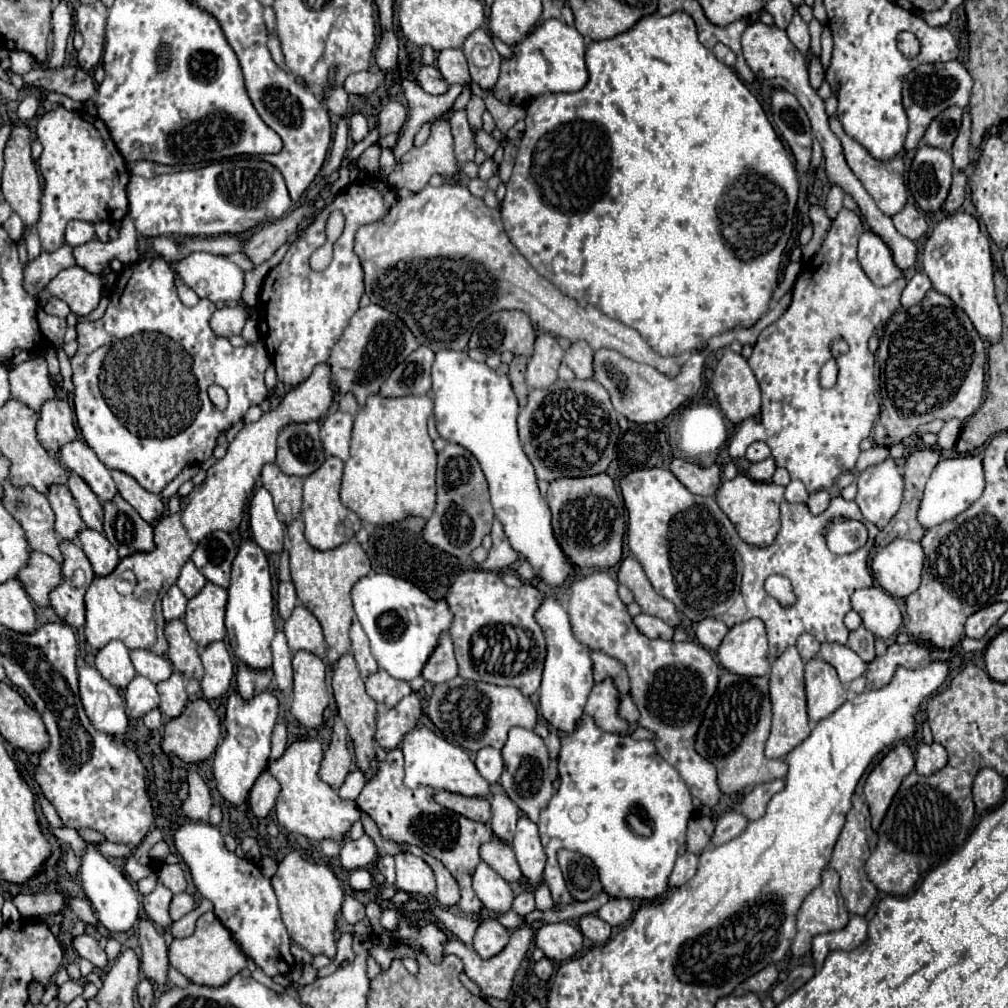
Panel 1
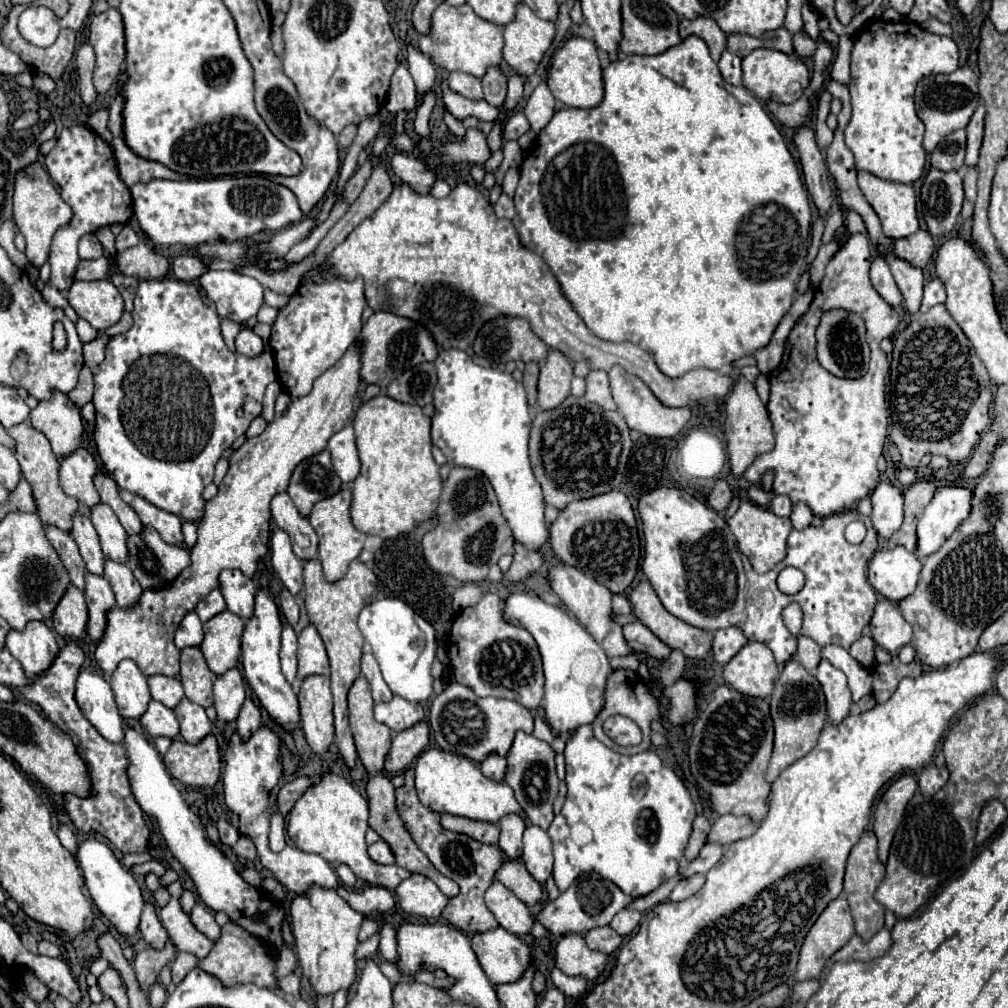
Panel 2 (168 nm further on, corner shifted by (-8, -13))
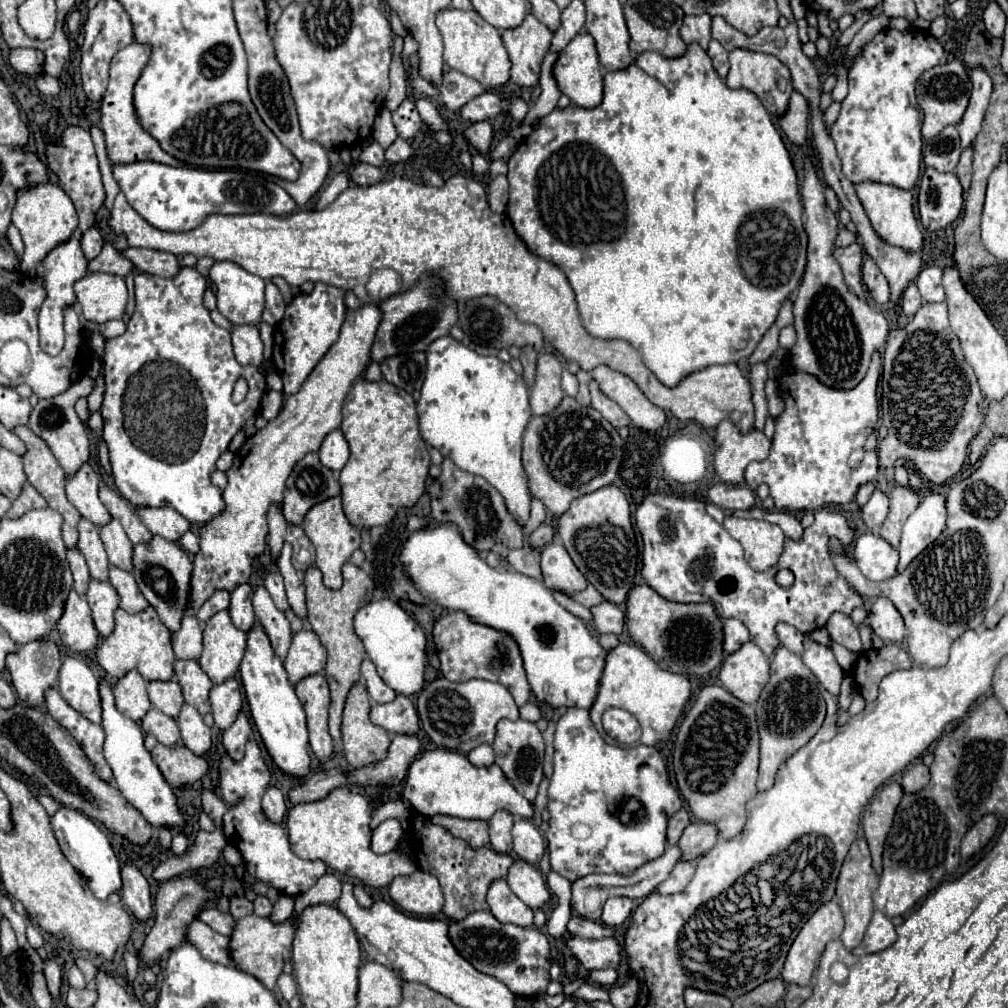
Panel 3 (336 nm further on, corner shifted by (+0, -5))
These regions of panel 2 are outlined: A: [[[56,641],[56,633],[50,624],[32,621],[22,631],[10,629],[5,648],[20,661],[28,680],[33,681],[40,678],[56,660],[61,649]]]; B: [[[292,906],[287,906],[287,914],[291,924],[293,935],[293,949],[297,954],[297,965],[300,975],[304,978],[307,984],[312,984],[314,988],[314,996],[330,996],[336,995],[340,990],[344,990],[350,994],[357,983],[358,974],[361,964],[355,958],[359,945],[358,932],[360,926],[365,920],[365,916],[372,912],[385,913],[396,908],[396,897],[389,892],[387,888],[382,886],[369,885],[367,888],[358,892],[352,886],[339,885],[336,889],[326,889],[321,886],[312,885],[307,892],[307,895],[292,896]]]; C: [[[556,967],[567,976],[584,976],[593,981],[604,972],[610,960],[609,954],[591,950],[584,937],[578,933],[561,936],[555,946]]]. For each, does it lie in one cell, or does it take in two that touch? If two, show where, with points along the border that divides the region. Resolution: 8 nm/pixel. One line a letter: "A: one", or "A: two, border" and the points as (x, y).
A: one
B: two, border (336, 889), (335, 891), (349, 905), (363, 915)
C: one

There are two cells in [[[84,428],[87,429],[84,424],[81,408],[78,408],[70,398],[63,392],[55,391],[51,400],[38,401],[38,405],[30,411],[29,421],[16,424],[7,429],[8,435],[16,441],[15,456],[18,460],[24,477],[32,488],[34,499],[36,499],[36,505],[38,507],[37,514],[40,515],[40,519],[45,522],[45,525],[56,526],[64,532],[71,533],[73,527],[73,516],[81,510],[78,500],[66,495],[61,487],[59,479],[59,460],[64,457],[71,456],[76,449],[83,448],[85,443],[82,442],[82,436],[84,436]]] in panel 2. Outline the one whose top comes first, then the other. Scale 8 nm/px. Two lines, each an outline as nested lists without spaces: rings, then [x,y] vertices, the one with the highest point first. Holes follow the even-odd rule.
[[[55,391],[51,400],[38,401],[38,405],[30,411],[29,423],[48,438],[58,460],[85,446],[82,436],[87,426],[81,408],[63,392]]]
[[[27,422],[16,424],[7,429],[8,435],[16,441],[15,456],[18,460],[24,477],[32,488],[34,499],[38,507],[37,514],[45,525],[56,526],[64,532],[71,533],[73,527],[73,516],[81,510],[78,500],[66,495],[61,487],[59,479],[59,460],[56,459],[48,438],[38,432]]]

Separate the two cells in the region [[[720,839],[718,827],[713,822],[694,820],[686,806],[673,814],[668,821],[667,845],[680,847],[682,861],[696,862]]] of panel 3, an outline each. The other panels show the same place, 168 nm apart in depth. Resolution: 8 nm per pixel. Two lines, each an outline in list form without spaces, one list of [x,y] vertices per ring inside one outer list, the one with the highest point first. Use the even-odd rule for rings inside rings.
[[[686,806],[682,807],[679,812],[673,814],[668,821],[667,845],[678,845],[682,833],[692,821],[692,813]]]
[[[692,819],[685,828],[678,846],[682,851],[682,861],[693,861],[711,850],[720,839],[719,830],[713,822]]]

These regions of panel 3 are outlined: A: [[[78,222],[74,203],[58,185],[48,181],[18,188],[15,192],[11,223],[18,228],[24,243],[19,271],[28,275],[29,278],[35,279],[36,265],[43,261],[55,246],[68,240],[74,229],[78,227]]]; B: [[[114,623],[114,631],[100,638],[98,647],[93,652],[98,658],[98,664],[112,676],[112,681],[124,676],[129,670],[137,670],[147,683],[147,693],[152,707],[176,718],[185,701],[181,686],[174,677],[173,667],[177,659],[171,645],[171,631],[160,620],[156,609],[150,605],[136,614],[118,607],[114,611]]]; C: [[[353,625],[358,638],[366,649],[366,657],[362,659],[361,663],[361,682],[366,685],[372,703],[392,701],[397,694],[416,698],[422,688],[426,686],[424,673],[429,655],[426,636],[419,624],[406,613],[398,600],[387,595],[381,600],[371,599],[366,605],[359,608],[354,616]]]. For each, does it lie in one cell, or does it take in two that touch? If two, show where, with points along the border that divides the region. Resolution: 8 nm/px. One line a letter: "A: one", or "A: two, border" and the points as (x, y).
A: one
B: two, border (173, 677), (164, 680), (153, 679), (146, 682)
C: two, border (366, 656), (374, 664), (378, 675), (397, 693)

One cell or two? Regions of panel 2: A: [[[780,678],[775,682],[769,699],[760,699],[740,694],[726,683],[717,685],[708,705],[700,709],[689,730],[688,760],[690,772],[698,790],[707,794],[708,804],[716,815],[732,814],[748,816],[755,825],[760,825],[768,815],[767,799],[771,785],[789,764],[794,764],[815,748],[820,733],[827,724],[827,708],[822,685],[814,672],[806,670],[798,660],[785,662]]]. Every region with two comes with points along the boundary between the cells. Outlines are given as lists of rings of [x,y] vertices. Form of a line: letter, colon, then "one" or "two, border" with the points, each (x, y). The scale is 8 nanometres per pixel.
A: two, border (768, 700), (773, 737), (772, 751), (764, 772), (764, 778), (770, 785)

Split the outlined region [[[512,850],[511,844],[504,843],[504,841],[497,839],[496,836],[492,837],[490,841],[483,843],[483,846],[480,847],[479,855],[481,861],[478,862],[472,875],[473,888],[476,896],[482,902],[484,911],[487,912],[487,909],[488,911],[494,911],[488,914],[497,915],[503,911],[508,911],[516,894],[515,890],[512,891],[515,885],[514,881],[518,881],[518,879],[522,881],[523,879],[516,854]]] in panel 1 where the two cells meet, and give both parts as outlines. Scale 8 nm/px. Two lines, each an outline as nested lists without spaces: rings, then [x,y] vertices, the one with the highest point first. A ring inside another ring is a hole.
[[[494,836],[490,841],[483,843],[479,855],[481,861],[490,865],[502,879],[514,886],[514,881],[518,881],[518,879],[522,881],[523,875],[516,854],[512,850],[511,844],[506,844]]]
[[[484,861],[478,862],[472,879],[474,892],[482,902],[484,911],[494,911],[488,914],[497,915],[511,908],[516,891],[512,891],[513,885],[502,879],[490,865]]]

